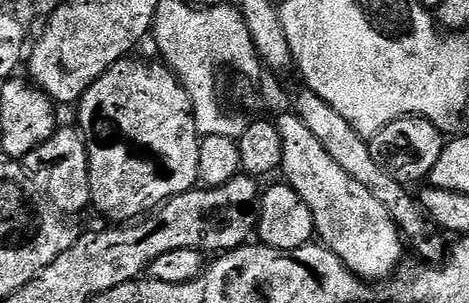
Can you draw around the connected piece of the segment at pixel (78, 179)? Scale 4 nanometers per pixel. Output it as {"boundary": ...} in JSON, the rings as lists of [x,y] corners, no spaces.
{"boundary":[[[61,125],[45,143],[38,144],[22,159],[22,165],[29,175],[44,181],[47,201],[65,215],[73,216],[79,210],[92,206],[90,196],[90,164],[84,136],[75,125]]]}

